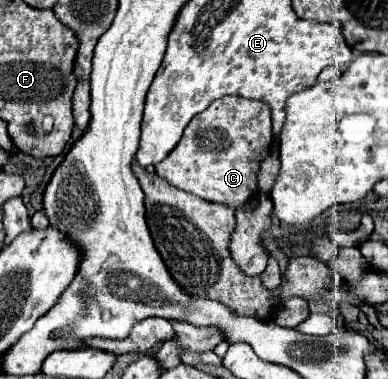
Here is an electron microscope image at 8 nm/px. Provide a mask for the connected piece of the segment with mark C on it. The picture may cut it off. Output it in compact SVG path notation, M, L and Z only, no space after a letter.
M225 96L207 110L199 112L185 128L179 146L155 166L157 174L173 186L191 192L203 200L229 208L239 208L257 196L257 170L261 160L271 152L271 108L261 100Z

